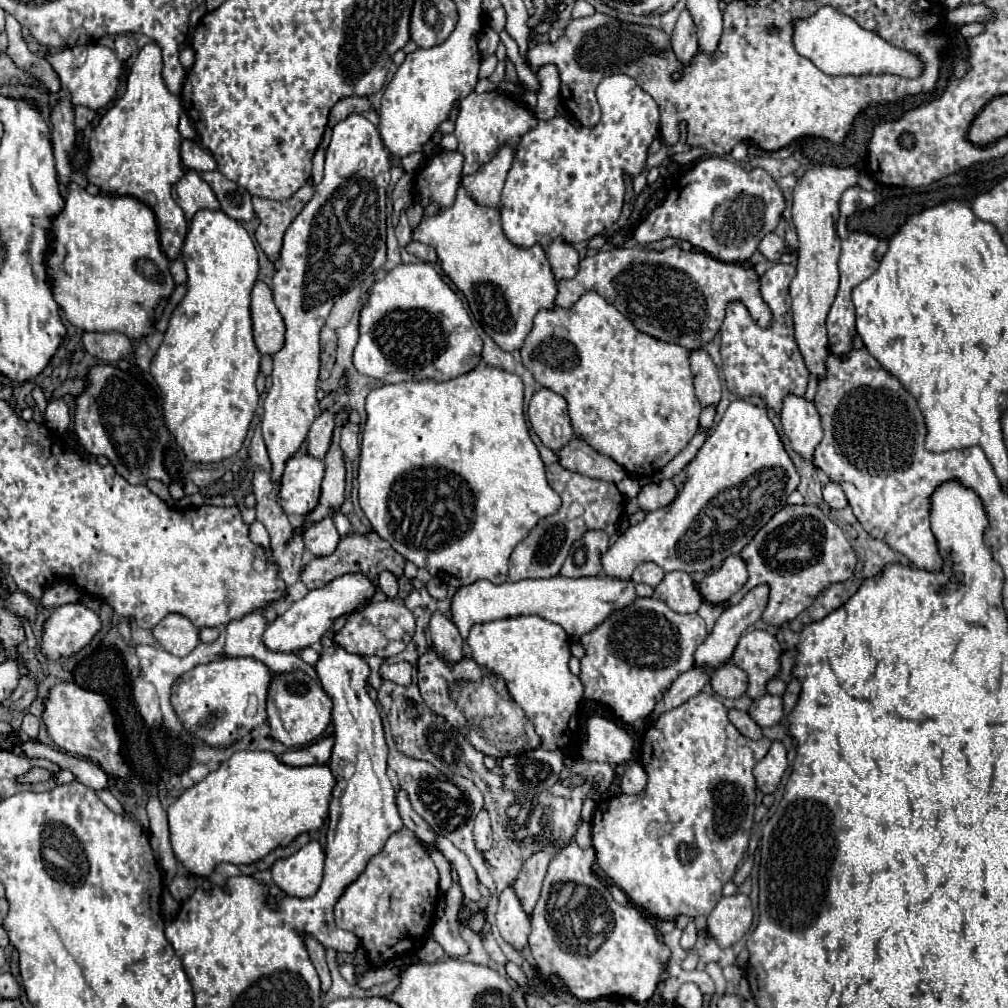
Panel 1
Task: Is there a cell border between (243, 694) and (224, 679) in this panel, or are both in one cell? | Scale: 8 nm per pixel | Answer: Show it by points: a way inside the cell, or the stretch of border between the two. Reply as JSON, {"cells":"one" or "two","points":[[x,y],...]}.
{"cells":"one","points":[[234,687]]}

